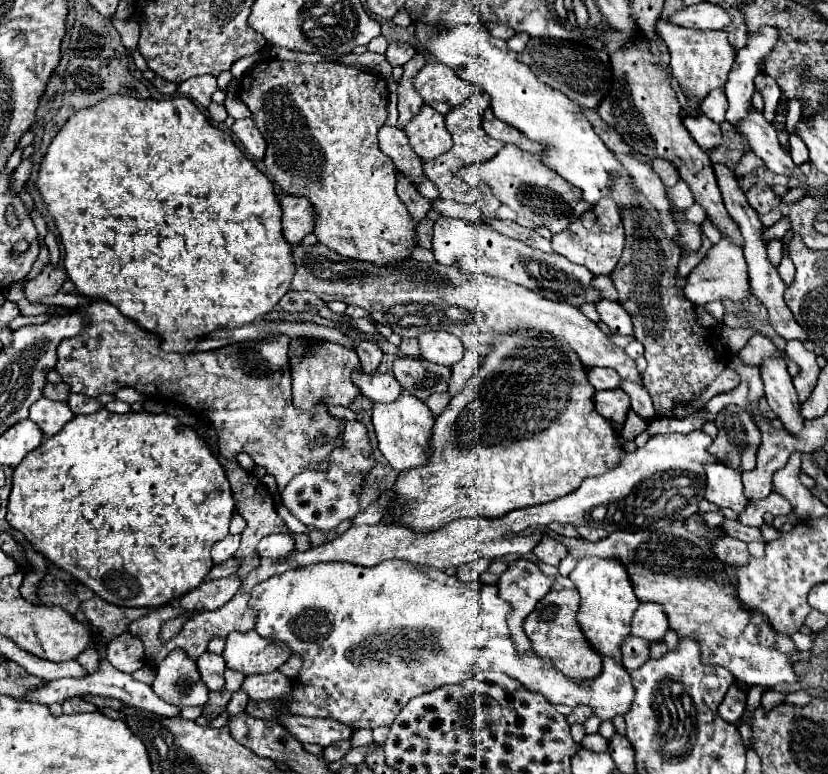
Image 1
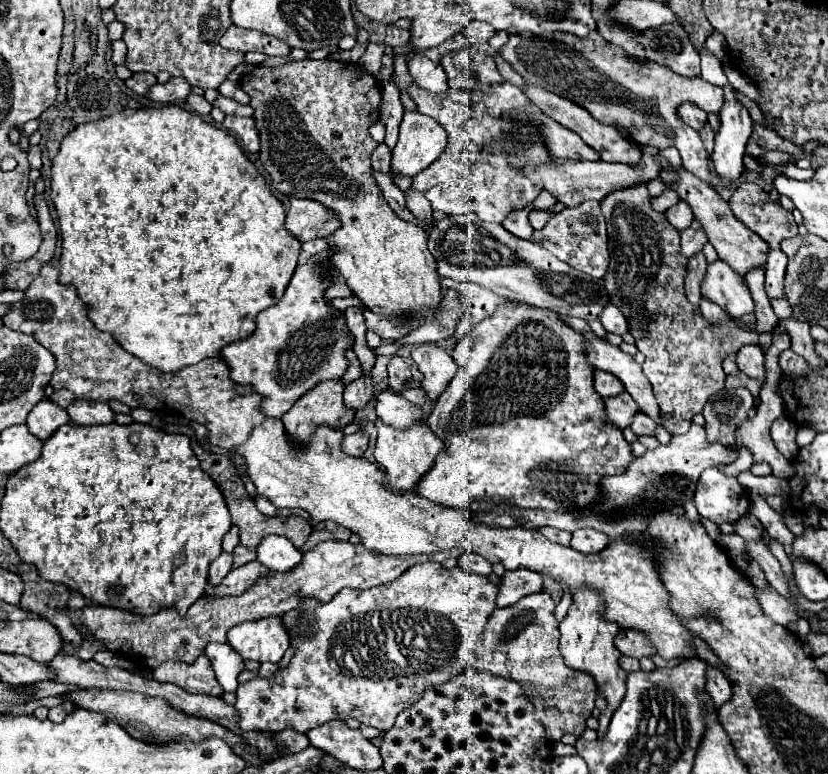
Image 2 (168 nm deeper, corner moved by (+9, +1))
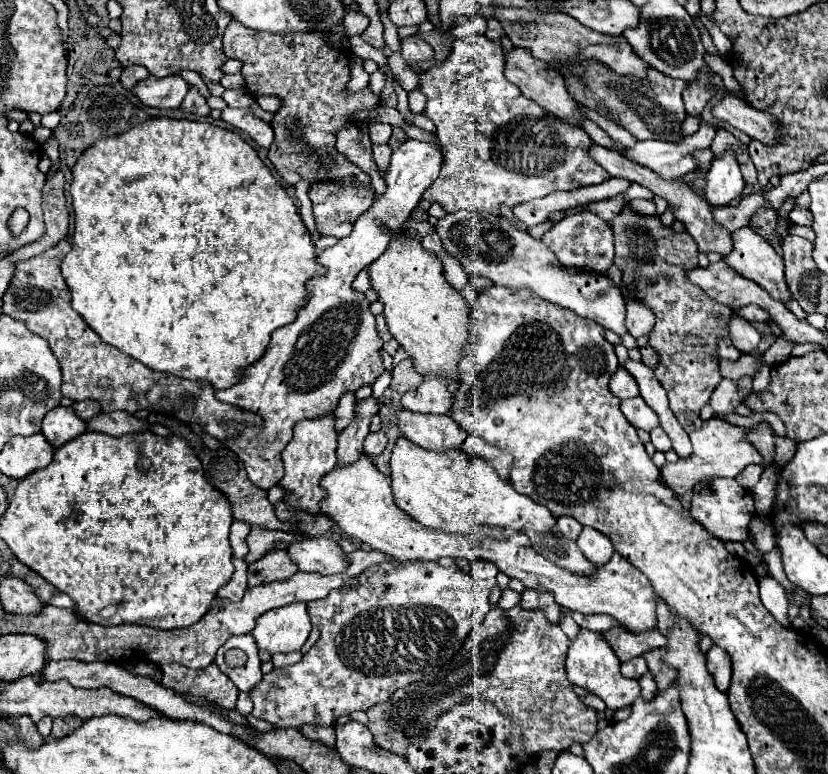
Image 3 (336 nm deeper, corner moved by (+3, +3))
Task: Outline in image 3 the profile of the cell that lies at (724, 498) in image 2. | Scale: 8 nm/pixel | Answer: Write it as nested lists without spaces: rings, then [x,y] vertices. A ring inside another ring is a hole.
[[[714,479],[700,493],[692,495],[692,503],[688,509],[692,521],[700,523],[712,537],[720,541],[746,541],[748,539],[748,523],[754,515],[754,499],[752,493],[740,487],[734,479]]]

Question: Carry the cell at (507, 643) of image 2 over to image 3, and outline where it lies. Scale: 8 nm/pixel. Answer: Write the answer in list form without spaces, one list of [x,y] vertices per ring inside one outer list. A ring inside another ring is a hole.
[[[518,605],[512,609],[492,607],[484,621],[470,631],[460,653],[444,669],[428,673],[420,681],[392,693],[388,701],[368,709],[368,729],[374,735],[376,745],[402,757],[406,755],[408,743],[416,741],[422,731],[432,729],[436,719],[444,715],[452,705],[464,703],[470,697],[480,697],[482,701],[492,701],[496,707],[500,707],[500,711],[504,713],[504,721],[508,721],[512,729],[520,733],[520,747],[528,755],[536,755],[540,751],[566,751],[572,743],[584,745],[596,735],[598,717],[594,709],[580,703],[580,699],[572,691],[572,683],[566,679],[564,661],[568,645],[570,639],[564,635],[564,631],[558,625],[550,625],[542,611],[526,611]]]

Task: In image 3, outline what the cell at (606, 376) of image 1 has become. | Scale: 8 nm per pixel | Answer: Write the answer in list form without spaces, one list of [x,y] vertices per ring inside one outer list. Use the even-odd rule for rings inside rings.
[[[618,367],[618,371],[610,379],[610,391],[620,399],[630,399],[630,397],[638,397],[640,395],[640,391],[636,389],[634,377],[624,367]]]

